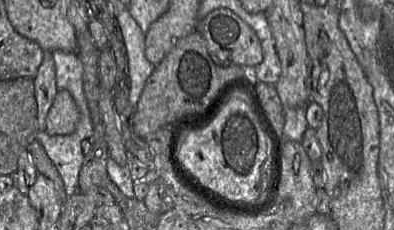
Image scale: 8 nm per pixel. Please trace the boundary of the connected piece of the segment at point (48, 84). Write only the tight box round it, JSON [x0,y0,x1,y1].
[33,51,58,131]

